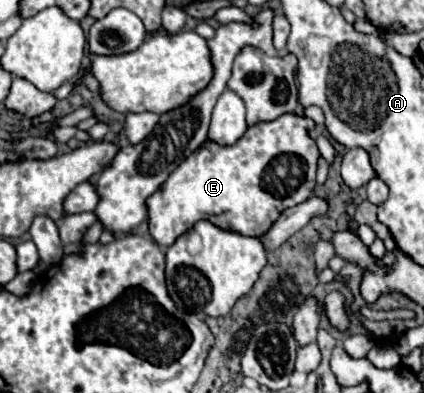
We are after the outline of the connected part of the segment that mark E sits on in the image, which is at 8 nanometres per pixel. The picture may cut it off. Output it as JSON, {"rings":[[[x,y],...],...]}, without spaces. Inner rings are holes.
{"rings":[[[286,113],[274,121],[248,127],[244,137],[232,147],[204,141],[170,173],[162,187],[146,199],[148,233],[152,241],[170,247],[178,235],[186,233],[200,219],[208,219],[220,229],[246,237],[266,233],[284,209],[312,197],[316,187],[316,161],[320,153],[314,139],[308,137],[308,127],[314,127],[312,119]],[[272,161],[274,191],[286,191],[282,195],[274,195],[262,187],[264,169]]]}

